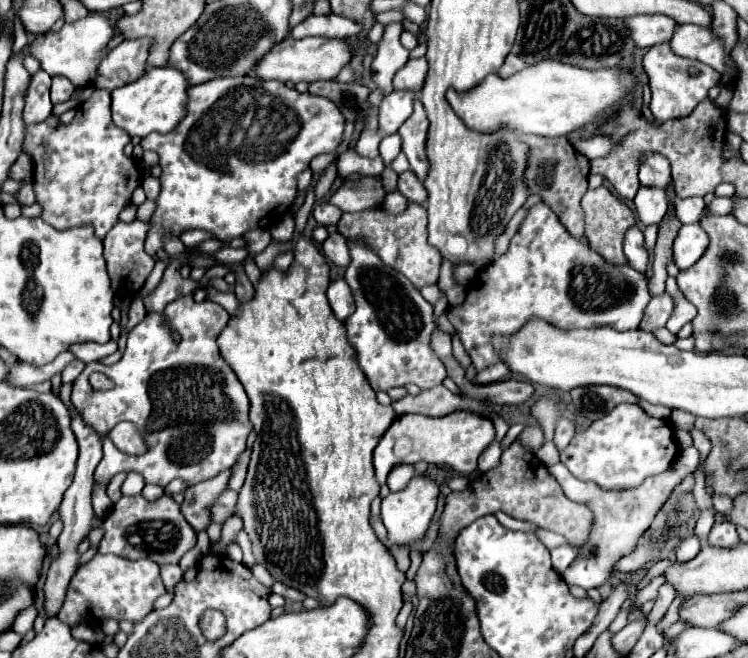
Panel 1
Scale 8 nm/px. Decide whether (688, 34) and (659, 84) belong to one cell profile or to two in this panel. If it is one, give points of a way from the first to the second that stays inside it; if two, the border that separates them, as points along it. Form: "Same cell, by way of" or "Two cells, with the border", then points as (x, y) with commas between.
Two cells, with the border (670, 43), (674, 54), (704, 62), (704, 64), (712, 66), (713, 69), (721, 73)

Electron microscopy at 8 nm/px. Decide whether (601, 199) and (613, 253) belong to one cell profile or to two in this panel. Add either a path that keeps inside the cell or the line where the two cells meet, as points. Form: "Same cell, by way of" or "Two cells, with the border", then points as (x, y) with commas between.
Same cell, by way of (610, 252)

